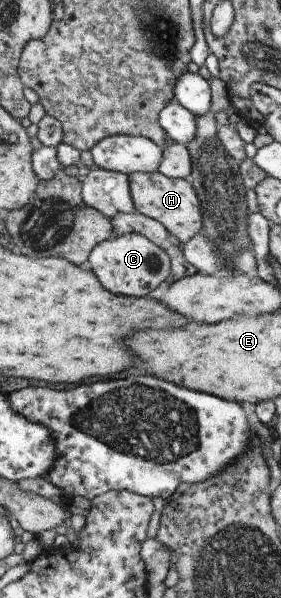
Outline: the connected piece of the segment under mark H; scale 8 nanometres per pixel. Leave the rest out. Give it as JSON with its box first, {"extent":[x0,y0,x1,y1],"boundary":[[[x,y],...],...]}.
{"extent":[127,171,202,243],"boundary":[[[155,171],[154,173],[129,173],[127,180],[130,199],[135,211],[160,222],[170,235],[174,235],[182,243],[190,240],[202,229],[200,202],[198,202],[198,196],[188,179],[172,180]]]}

